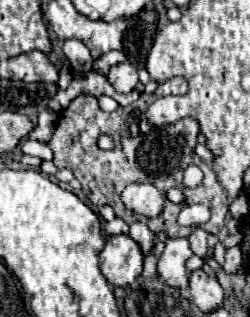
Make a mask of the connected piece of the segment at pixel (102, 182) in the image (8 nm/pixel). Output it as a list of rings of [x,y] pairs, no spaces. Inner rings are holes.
[[[79,96],[68,108],[59,114],[59,122],[57,128],[51,136],[51,140],[47,142],[49,148],[53,150],[53,162],[57,168],[71,168],[75,178],[81,182],[83,192],[87,194],[87,198],[97,204],[109,204],[113,208],[113,212],[123,218],[127,224],[133,222],[143,222],[149,226],[149,230],[153,230],[155,234],[167,234],[167,238],[181,238],[181,236],[189,236],[195,226],[183,228],[177,224],[177,216],[181,206],[165,200],[165,208],[157,218],[145,218],[145,216],[137,216],[135,212],[127,210],[121,202],[121,192],[127,184],[131,182],[151,182],[157,186],[157,190],[161,194],[165,194],[169,188],[181,188],[181,180],[183,180],[183,172],[187,166],[195,164],[203,170],[203,180],[197,188],[189,190],[185,188],[185,196],[187,202],[199,202],[205,204],[211,210],[211,224],[203,224],[203,230],[211,232],[211,234],[219,234],[219,230],[225,224],[225,216],[229,212],[229,196],[227,192],[223,192],[215,172],[201,162],[195,156],[195,144],[197,144],[197,134],[199,134],[199,124],[197,120],[191,118],[183,118],[177,120],[175,124],[169,126],[151,126],[147,124],[147,120],[143,118],[143,110],[139,110],[137,104],[129,104],[129,106],[117,108],[119,112],[104,112],[99,108],[98,99],[95,96]],[[111,127],[119,127],[117,132],[123,132],[123,136],[119,136],[115,150],[111,152],[103,152],[97,146],[97,136],[99,134],[109,134],[111,136]]]

